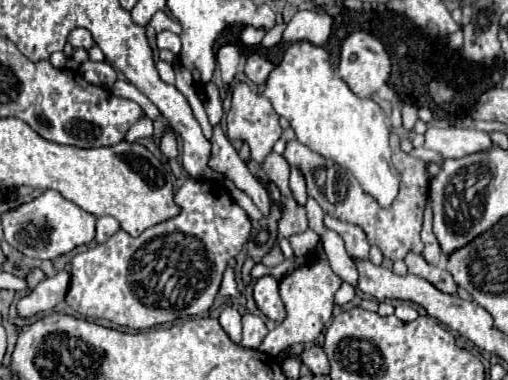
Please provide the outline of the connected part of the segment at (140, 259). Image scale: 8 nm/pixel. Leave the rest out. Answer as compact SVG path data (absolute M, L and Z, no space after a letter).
M191 179L175 193L175 203L181 207L179 215L145 229L139 237L117 231L107 243L93 245L73 257L71 285L65 301L77 313L91 319L107 319L113 325L145 331L161 323L181 317L193 317L209 311L219 291L227 261L235 257L251 237L251 219L229 195L227 187L211 179Z

